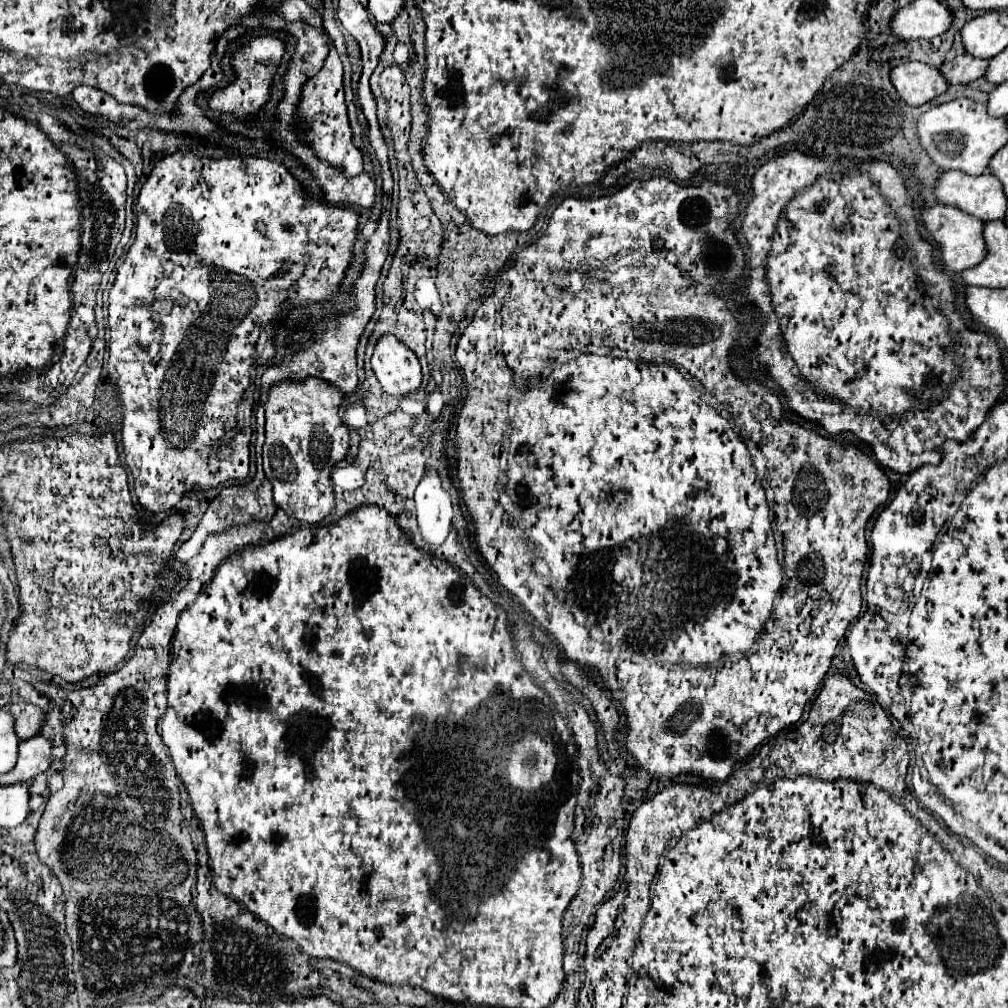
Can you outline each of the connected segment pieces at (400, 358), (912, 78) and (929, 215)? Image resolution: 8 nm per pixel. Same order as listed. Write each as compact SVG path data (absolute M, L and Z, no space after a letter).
M386 334L376 342L372 354L372 370L390 396L404 396L418 390L422 382L422 370L416 354L406 348L404 342Z
M902 62L890 70L890 82L908 106L922 106L946 92L948 82L938 68L922 62Z
M936 204L922 212L922 224L928 230L928 234L934 238L936 248L940 252L940 260L946 270L962 272L970 266L976 266L984 258L982 254L986 254L986 246L984 246L984 236L982 236L982 228L984 228L982 220L972 218L970 214L964 214L958 208Z

